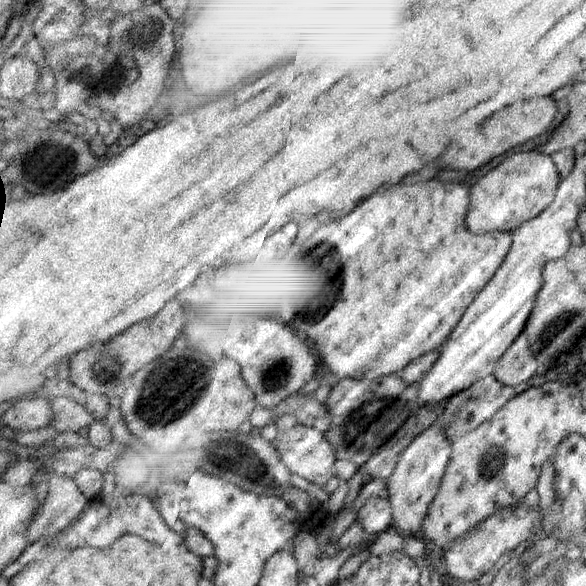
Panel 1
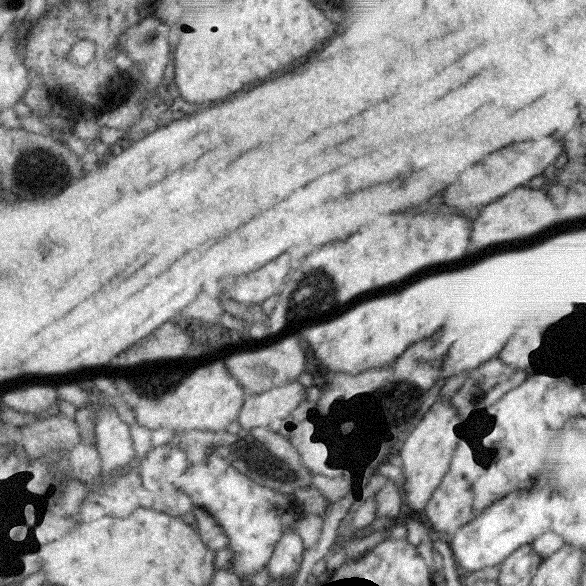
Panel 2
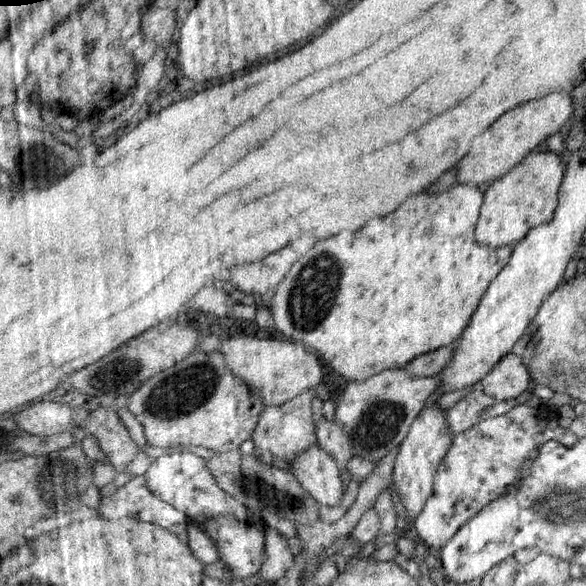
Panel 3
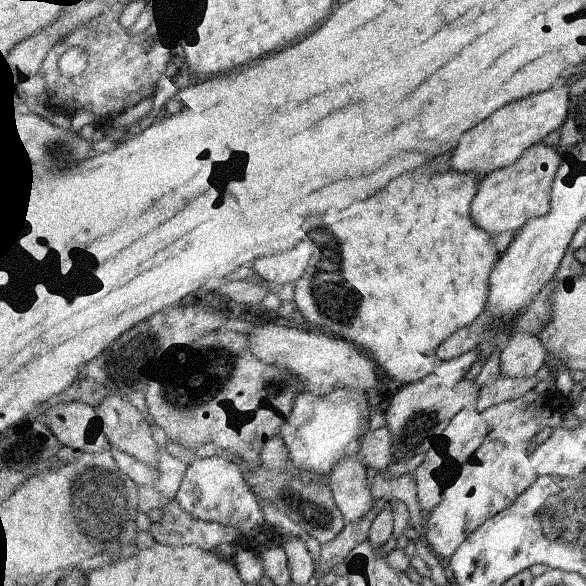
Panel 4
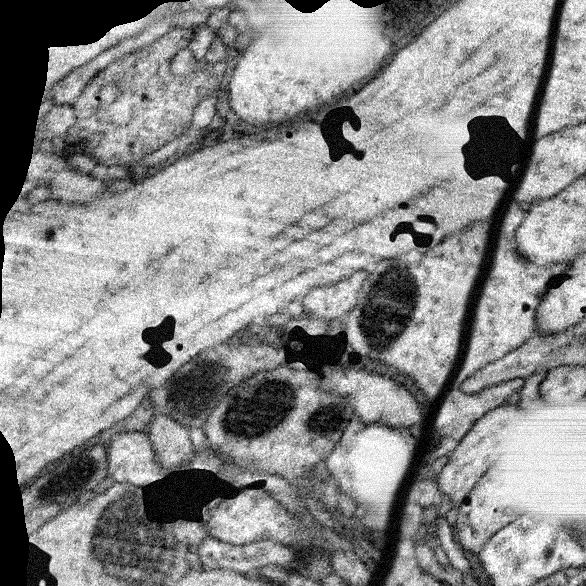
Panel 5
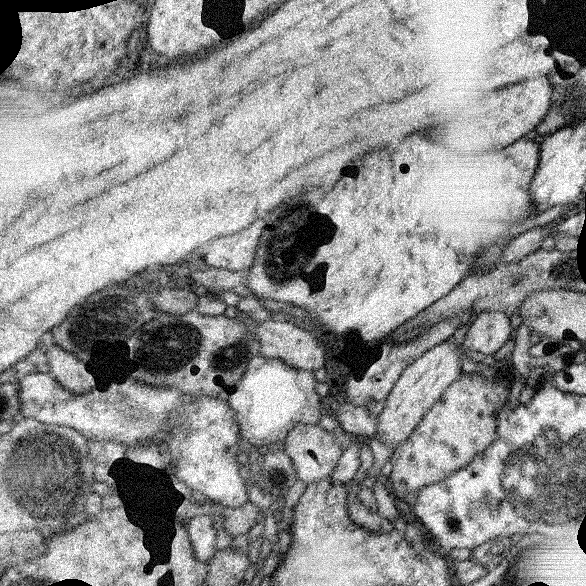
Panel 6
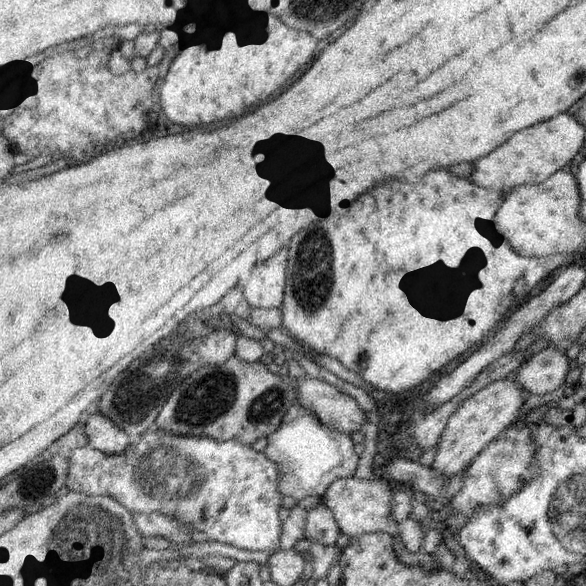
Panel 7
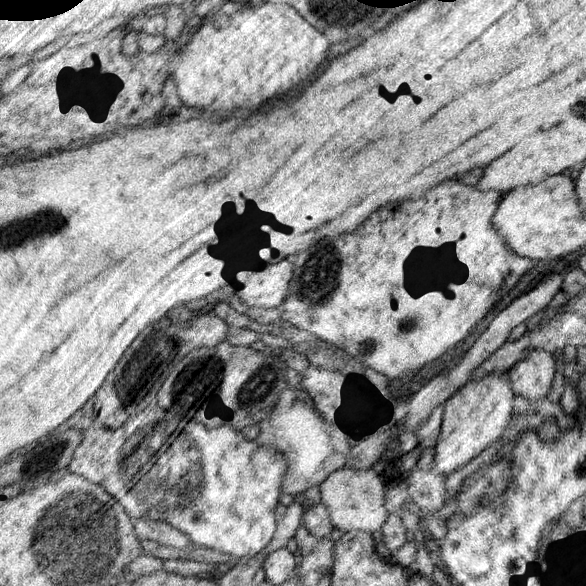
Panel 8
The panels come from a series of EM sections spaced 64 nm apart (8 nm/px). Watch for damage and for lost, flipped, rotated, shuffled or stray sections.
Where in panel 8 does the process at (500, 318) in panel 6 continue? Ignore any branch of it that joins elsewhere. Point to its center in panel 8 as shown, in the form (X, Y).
(537, 374)

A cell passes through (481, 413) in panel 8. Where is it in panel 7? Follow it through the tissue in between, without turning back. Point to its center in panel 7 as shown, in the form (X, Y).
(487, 413)

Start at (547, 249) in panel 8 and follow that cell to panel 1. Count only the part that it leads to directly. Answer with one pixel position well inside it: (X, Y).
(519, 190)

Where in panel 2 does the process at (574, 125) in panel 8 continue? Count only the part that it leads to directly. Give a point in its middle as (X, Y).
(511, 168)

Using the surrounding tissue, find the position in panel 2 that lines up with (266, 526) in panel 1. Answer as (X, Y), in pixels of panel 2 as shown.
(272, 516)

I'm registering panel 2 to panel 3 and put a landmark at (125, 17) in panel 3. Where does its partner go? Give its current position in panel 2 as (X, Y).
(120, 27)

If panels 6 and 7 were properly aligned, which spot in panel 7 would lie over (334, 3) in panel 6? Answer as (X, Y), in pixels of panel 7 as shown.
(353, 64)

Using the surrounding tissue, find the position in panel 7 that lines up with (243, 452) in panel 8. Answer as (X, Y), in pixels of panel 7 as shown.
(255, 458)

